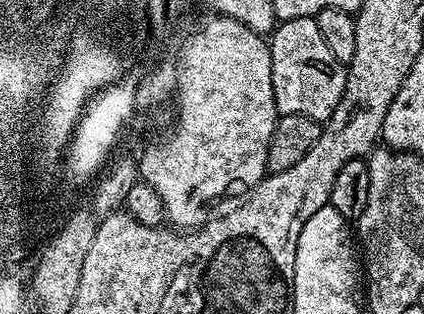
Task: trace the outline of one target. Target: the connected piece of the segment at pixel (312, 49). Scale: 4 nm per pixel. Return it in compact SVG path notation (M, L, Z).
M316 17L281 22L268 43L271 52L271 88L275 92L278 115L307 116L324 124L343 96L347 66L331 56L319 32Z

